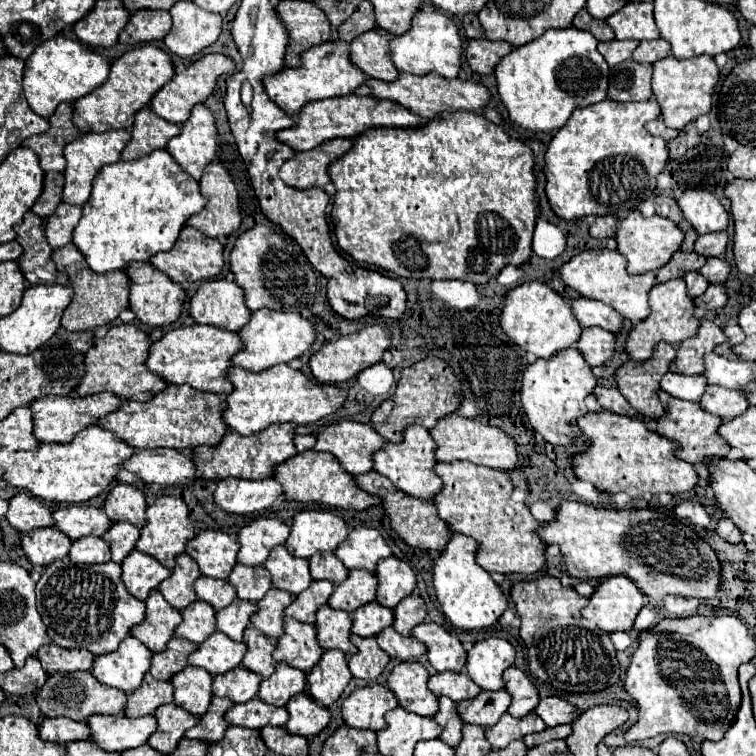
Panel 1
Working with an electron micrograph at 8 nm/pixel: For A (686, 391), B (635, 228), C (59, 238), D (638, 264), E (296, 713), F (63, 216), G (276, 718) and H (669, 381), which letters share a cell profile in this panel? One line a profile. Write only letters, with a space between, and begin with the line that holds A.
A H
B D
C F
E
G

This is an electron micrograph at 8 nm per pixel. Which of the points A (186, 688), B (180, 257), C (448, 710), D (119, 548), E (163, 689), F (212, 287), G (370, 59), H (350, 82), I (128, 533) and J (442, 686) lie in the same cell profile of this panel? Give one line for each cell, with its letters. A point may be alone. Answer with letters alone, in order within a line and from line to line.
A
B
C
D I
E
F
G
H
J

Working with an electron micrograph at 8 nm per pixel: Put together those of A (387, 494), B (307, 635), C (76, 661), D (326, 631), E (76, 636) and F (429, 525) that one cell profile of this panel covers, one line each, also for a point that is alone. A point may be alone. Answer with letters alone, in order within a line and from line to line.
A F
B
C
D
E

